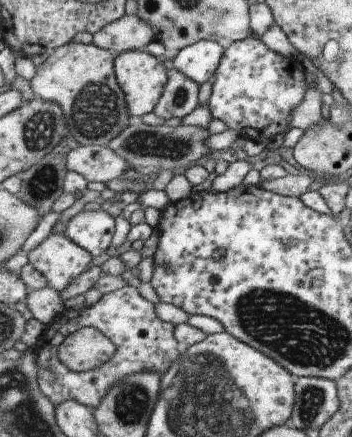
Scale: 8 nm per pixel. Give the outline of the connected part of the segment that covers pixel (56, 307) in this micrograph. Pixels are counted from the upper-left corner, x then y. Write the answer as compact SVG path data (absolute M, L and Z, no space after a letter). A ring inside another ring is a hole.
M51 286L28 292L23 303L31 312L32 318L44 326L64 311L58 292Z

